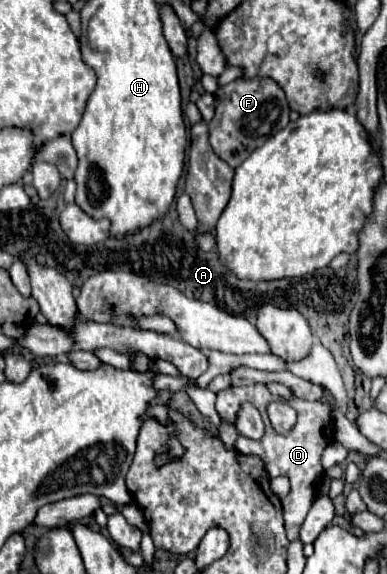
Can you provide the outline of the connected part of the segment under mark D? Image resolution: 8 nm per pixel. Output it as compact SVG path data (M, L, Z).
M293 397L293 407L297 409L297 423L291 429L287 437L275 435L271 427L265 427L263 439L247 439L243 435L237 437L235 447L243 455L259 455L265 461L269 477L285 475L291 481L291 491L283 499L283 515L285 515L285 529L287 539L295 541L299 537L299 527L307 515L307 511L313 505L313 499L317 495L317 489L323 481L323 467L321 467L321 453L331 443L331 407L329 401L305 401L299 397Z

